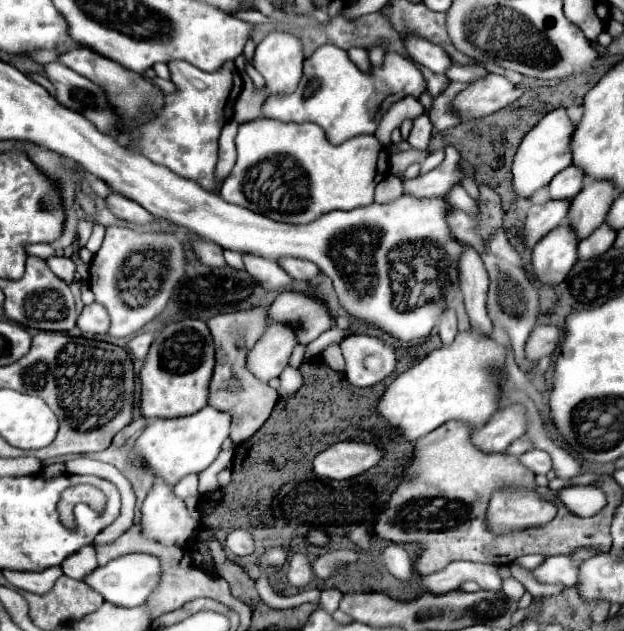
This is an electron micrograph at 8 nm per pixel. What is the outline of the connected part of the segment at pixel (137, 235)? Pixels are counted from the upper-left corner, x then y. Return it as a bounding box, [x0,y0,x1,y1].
[90,226,186,338]

